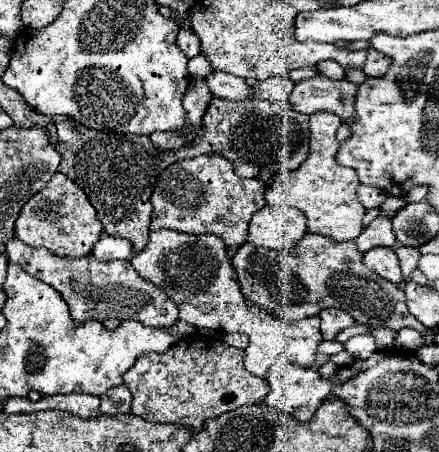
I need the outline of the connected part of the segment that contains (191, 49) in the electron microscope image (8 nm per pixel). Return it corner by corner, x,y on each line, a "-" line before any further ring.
182,30
182,32
178,34
178,46
184,50
184,54
186,54
188,58
194,58
196,54
200,54
200,40
198,40
198,36
196,36
194,32
190,32
190,30

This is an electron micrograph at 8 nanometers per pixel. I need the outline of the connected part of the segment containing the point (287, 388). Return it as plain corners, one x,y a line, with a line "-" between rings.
278,364
268,372
266,382
270,386
266,406
294,416
298,422
312,418
312,368

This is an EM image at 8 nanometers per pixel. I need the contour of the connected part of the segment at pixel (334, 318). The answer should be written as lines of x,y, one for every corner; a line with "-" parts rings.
326,308
324,312
320,312
320,332
324,340
334,340
338,336
338,332
350,328
354,324
352,316
348,316
346,312
340,312
338,308

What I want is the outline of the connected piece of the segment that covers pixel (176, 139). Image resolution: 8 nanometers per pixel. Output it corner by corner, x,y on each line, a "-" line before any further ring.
152,132
150,138
160,150
176,150
184,146
184,136
180,136
180,132

